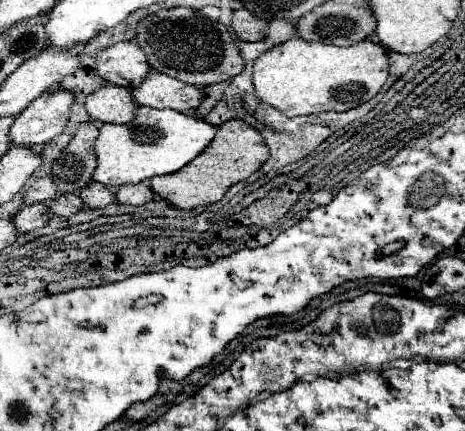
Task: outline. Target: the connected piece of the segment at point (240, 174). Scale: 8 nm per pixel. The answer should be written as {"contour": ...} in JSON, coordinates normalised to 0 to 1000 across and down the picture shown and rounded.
{"contour":[[[492,278],[467,297],[467,316],[454,339],[445,339],[445,348],[428,357],[411,385],[398,385],[385,394],[385,404],[363,404],[359,413],[325,413],[320,422],[333,450],[368,469],[376,483],[415,487],[471,469],[505,422],[535,413],[566,385],[574,367],[578,343],[570,339],[566,316],[523,278]]]}

